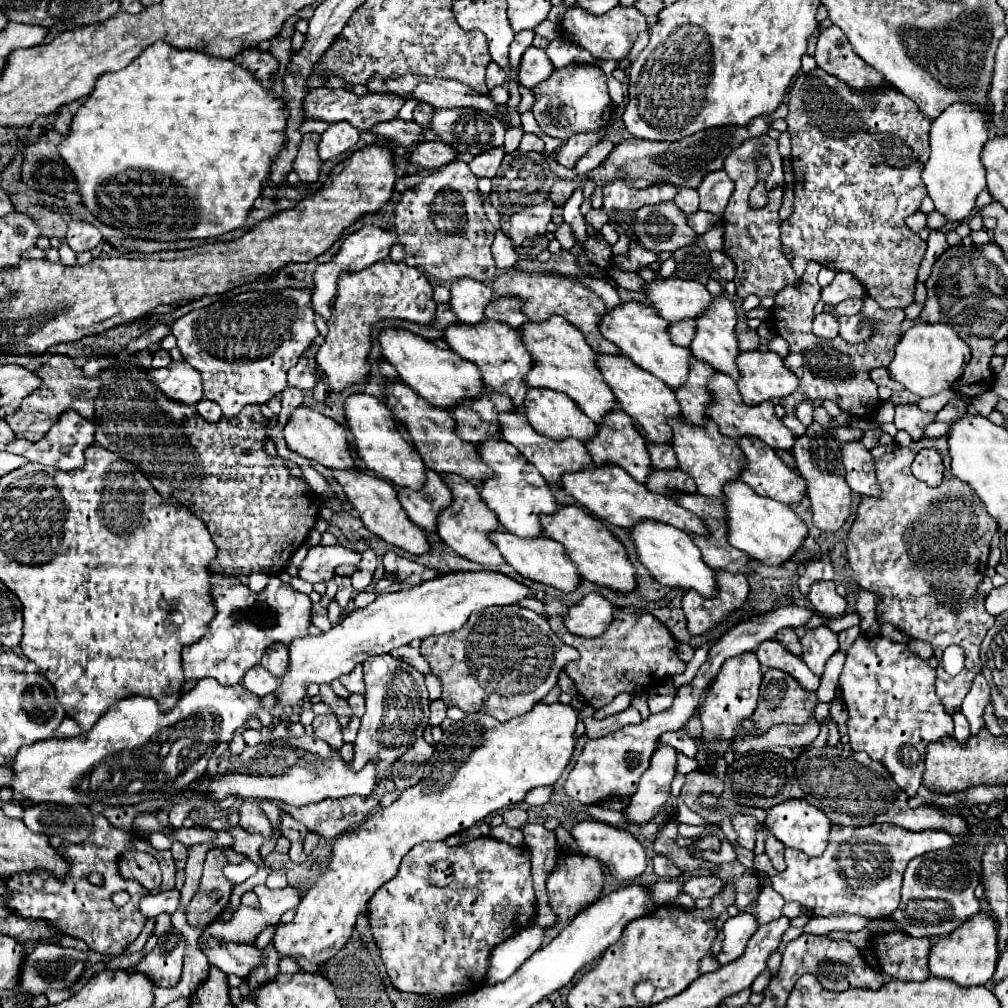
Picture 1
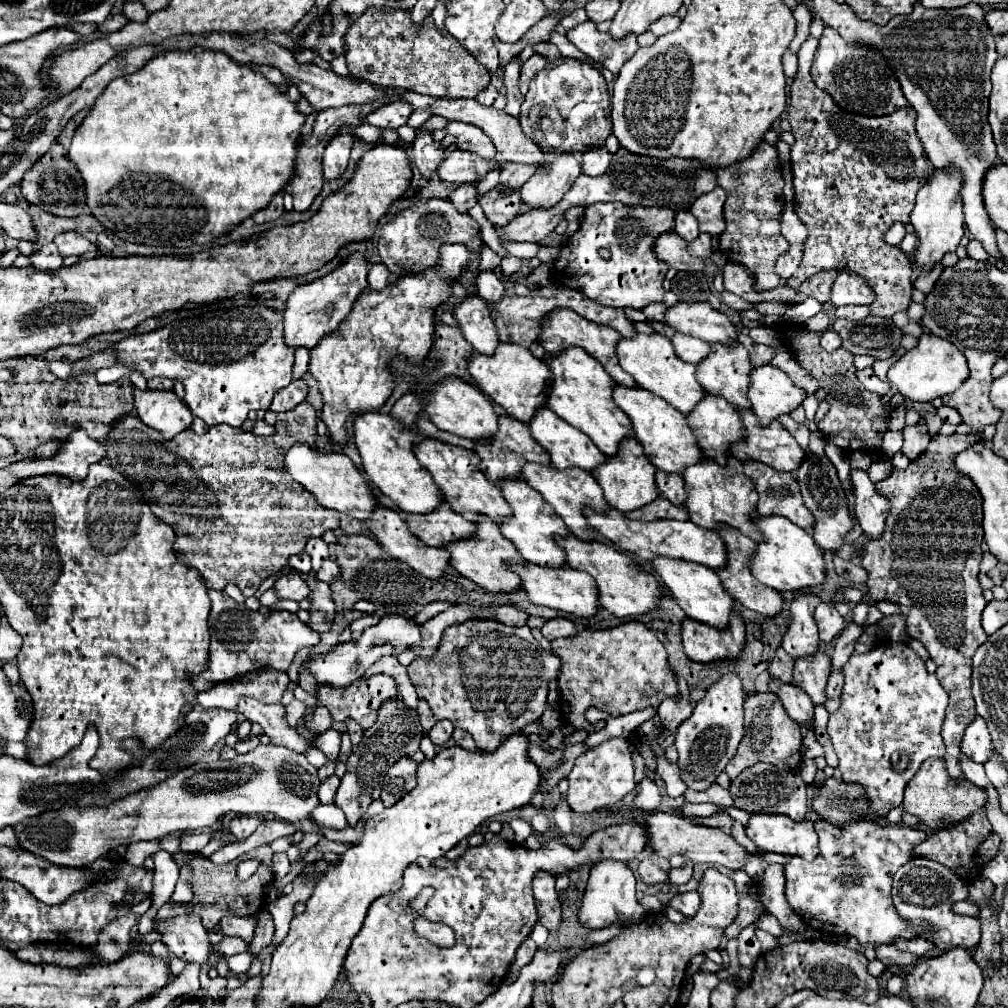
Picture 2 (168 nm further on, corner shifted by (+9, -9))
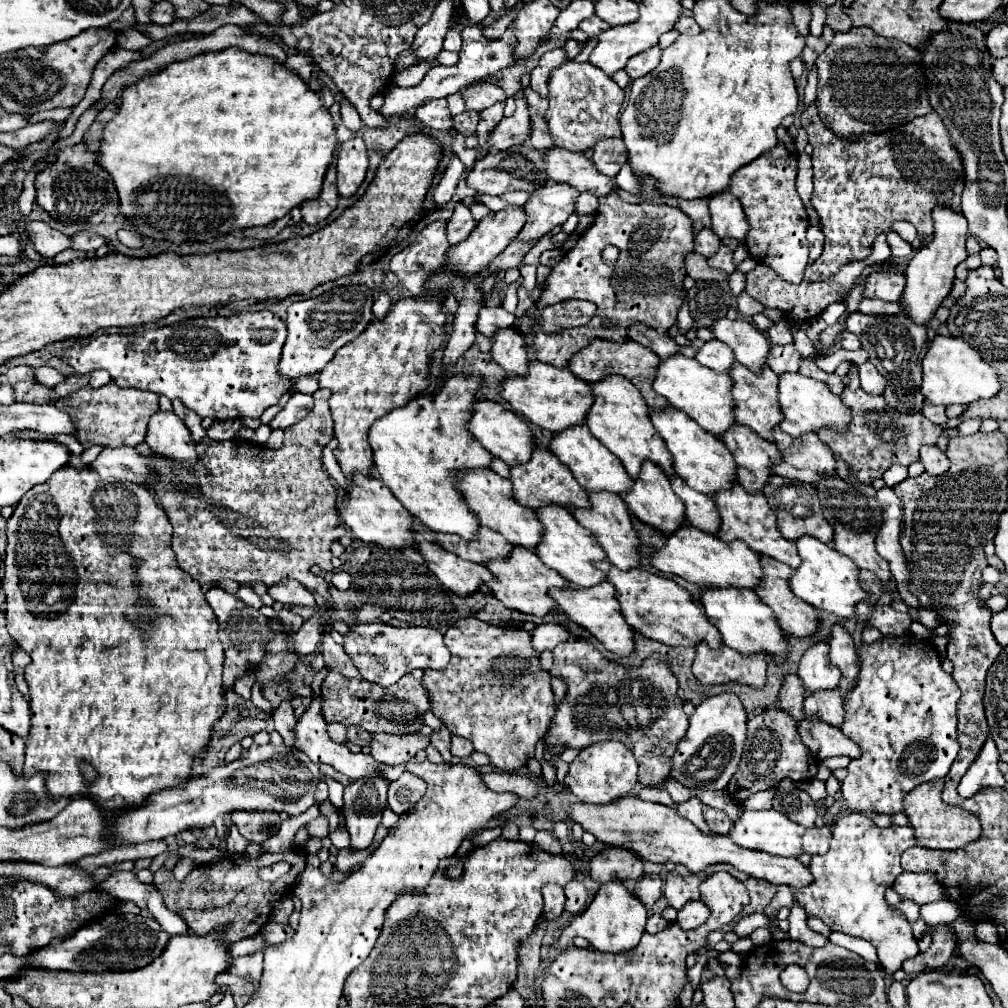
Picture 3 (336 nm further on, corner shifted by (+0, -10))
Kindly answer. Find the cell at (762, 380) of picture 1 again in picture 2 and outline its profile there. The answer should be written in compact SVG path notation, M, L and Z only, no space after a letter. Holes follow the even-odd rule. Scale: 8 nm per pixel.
M771 365L753 367L749 375L749 401L759 425L769 425L783 413L799 407L805 391L789 381L789 377Z

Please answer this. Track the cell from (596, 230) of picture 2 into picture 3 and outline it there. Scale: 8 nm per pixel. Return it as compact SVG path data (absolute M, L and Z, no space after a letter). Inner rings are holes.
M618 194L600 200L594 224L578 238L576 246L552 268L546 278L546 286L536 302L536 320L534 320L534 342L536 342L536 356L540 362L566 368L568 360L580 348L592 344L602 330L602 322L592 322L590 330L566 330L566 332L544 332L540 328L540 308L564 302L564 300L588 300L598 306L598 318L616 320L620 332L618 342L628 340L628 324L640 322L656 328L656 332L668 332L676 324L678 310L686 298L684 292L684 258L694 248L694 234L692 234L692 220L678 208L668 204L630 204L622 200ZM614 244L620 254L616 264L606 264L602 260L604 246Z

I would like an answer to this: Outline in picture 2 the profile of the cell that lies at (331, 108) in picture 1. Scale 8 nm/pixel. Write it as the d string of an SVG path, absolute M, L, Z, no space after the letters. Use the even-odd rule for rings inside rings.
M397 101L397 103L371 111L371 115L365 115L361 121L381 127L381 129L397 129L407 123L409 115L411 115L411 105L405 101Z

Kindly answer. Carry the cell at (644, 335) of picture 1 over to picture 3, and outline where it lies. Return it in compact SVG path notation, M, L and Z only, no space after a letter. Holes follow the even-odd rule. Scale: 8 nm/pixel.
M676 354L676 356L660 362L658 374L654 380L654 390L660 396L664 396L672 408L682 410L692 420L696 420L708 434L714 434L718 438L724 432L728 432L728 428L732 428L732 424L736 422L736 418L732 416L732 408L734 408L732 394L730 394L732 378L728 374L714 372L714 370L698 364L698 360L686 358L684 354Z

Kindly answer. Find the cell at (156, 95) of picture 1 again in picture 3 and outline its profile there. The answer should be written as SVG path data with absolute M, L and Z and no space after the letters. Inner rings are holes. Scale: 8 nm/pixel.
M226 48L218 52L204 52L188 60L172 62L162 72L146 76L144 80L128 86L122 92L122 104L116 116L104 126L104 142L100 146L98 162L114 178L120 196L120 212L140 230L140 234L150 236L154 240L184 244L184 242L192 242L194 236L202 236L202 234L222 236L232 230L266 226L286 216L292 208L300 206L302 202L318 198L322 192L326 168L332 164L336 148L338 148L336 126L328 108L324 106L320 94L308 88L308 84L294 70L288 70L282 62L272 60L270 56L264 54L250 54L244 52L242 48Z

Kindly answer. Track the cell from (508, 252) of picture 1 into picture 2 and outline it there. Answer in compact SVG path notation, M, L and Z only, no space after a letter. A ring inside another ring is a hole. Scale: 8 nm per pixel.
M485 269L479 273L477 277L477 291L479 291L479 297L487 303L495 303L503 297L503 283L499 281L497 273L493 269Z

